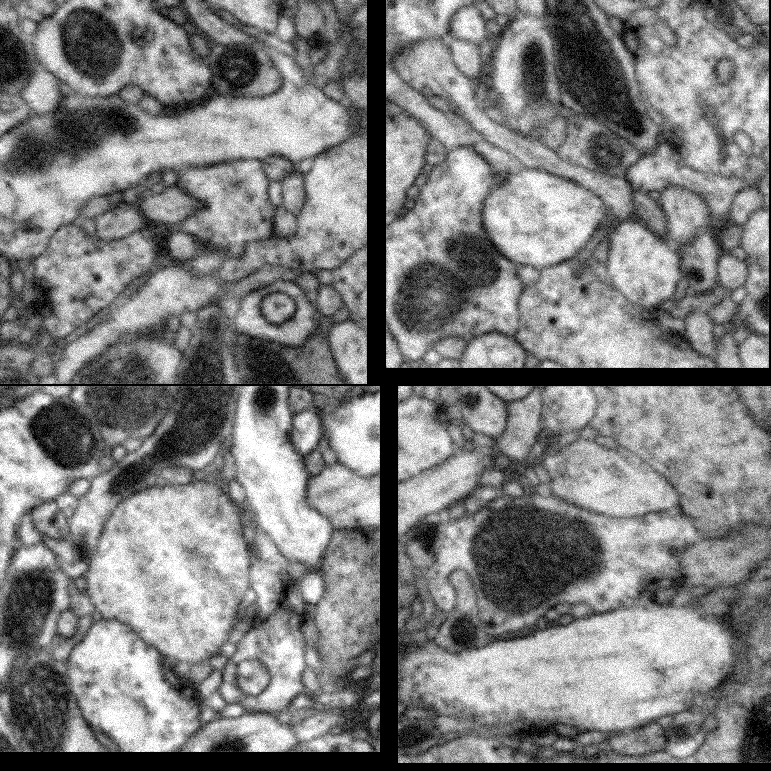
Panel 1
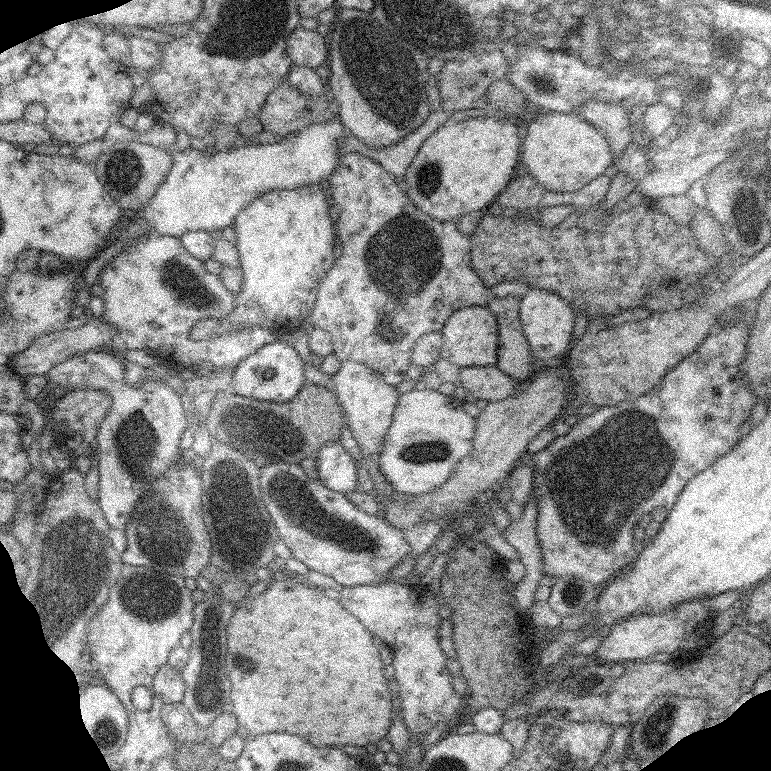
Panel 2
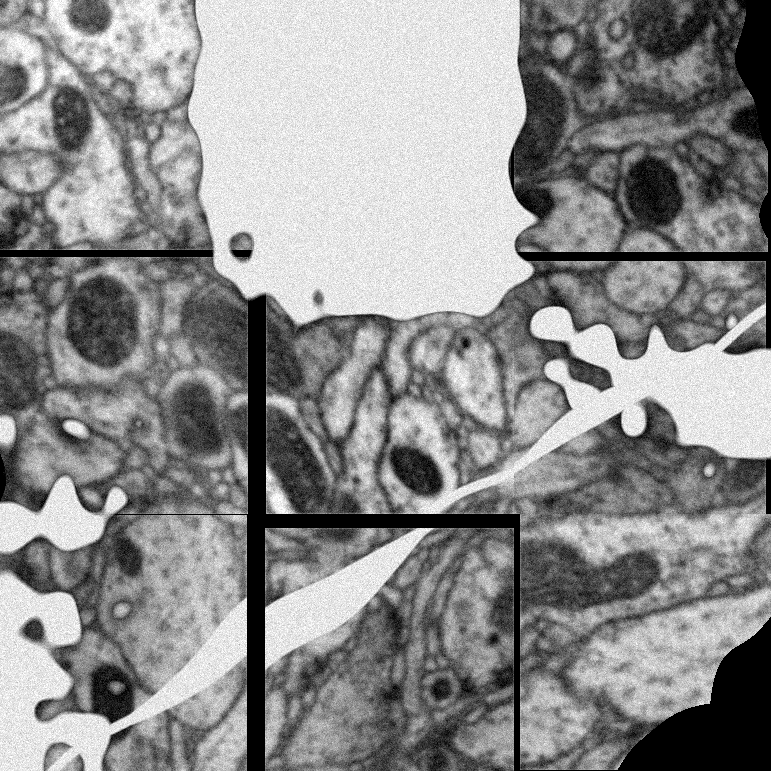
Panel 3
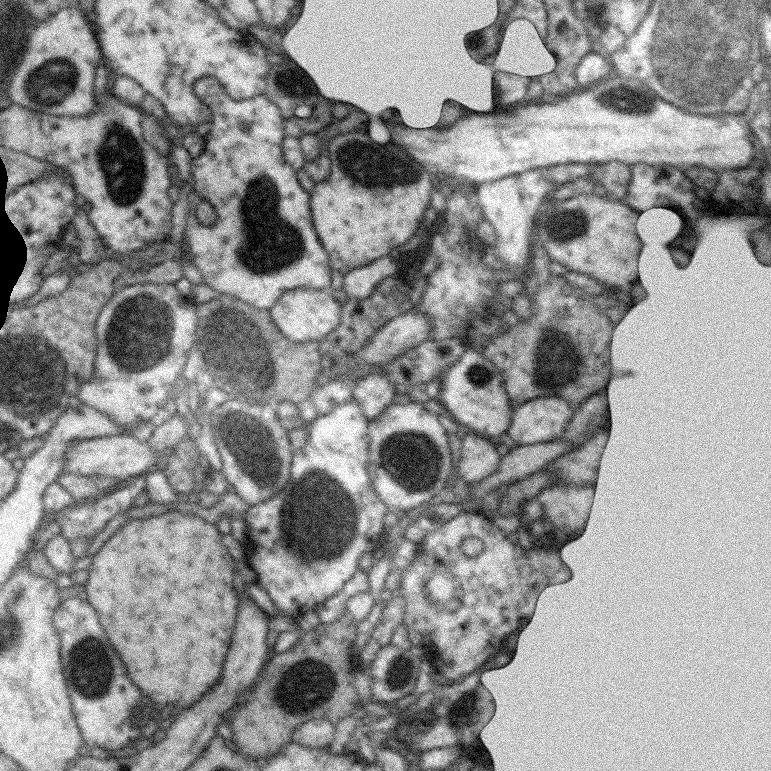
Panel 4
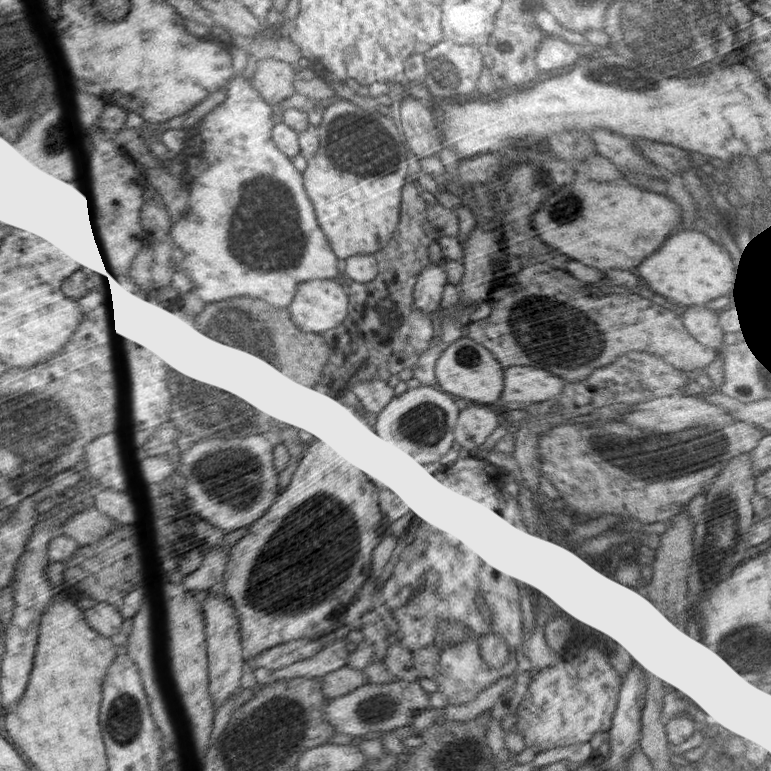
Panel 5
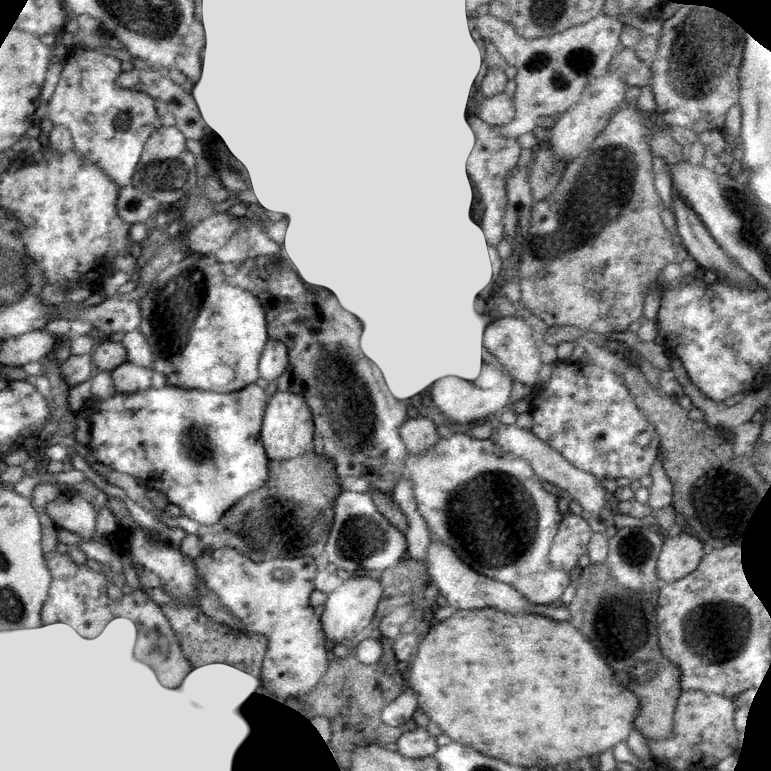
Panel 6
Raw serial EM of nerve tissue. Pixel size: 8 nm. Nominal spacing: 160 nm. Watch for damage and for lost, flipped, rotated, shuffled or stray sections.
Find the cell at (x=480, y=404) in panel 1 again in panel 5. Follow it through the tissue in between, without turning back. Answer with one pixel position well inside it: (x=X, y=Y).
(x=476, y=423)

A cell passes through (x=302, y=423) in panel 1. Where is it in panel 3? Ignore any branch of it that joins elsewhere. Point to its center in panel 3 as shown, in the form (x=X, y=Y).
(x=338, y=407)

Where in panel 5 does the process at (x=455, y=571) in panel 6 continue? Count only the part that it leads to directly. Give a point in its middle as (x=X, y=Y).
(x=226, y=666)

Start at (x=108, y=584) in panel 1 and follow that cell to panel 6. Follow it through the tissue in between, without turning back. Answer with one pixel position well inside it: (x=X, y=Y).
(x=530, y=690)

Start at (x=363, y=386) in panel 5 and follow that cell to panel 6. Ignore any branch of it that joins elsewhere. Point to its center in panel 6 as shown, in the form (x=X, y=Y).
(x=418, y=433)

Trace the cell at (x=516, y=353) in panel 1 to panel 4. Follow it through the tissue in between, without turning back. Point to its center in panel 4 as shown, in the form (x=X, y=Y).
(x=472, y=390)

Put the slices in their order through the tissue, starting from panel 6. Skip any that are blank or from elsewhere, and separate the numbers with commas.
6, 5, 4, 3, 2, 1

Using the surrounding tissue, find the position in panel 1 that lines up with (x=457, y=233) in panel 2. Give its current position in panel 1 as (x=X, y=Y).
(x=522, y=268)

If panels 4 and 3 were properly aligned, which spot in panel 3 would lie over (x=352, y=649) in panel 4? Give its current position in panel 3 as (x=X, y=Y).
(x=380, y=682)

